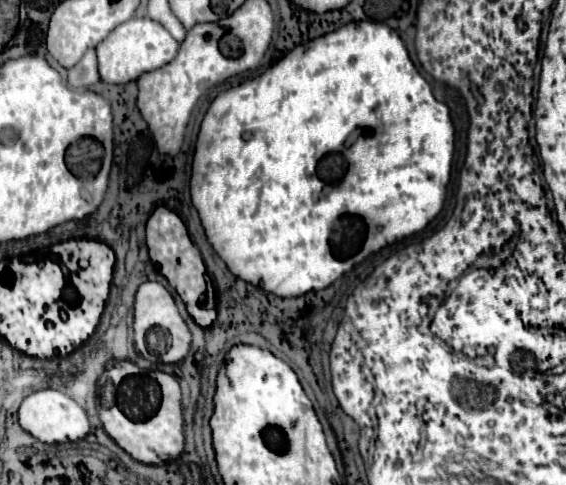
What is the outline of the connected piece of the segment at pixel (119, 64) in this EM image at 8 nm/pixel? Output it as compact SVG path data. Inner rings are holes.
M135 17L119 27L115 27L99 45L97 45L97 61L99 61L99 75L105 83L129 83L137 81L141 73L159 69L161 65L173 61L177 55L179 43L173 35L157 21L149 17Z

